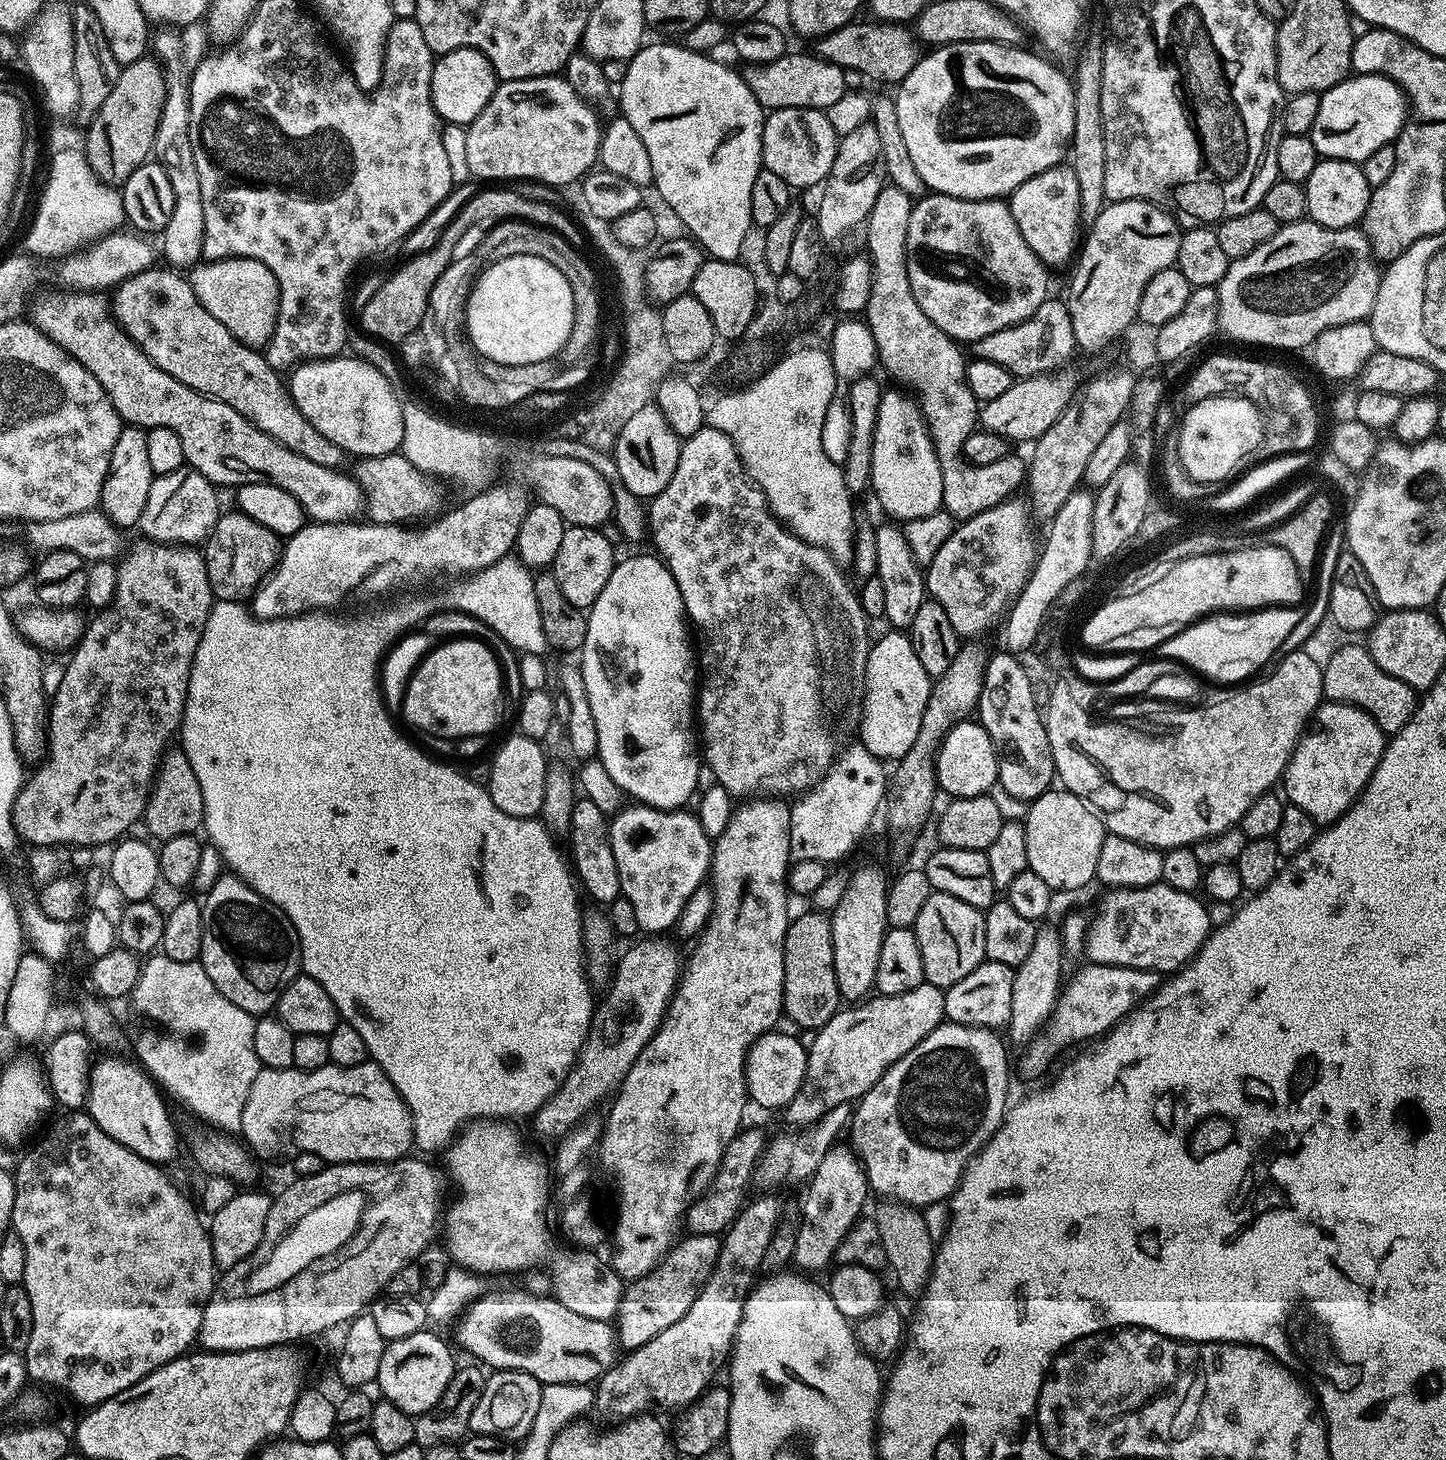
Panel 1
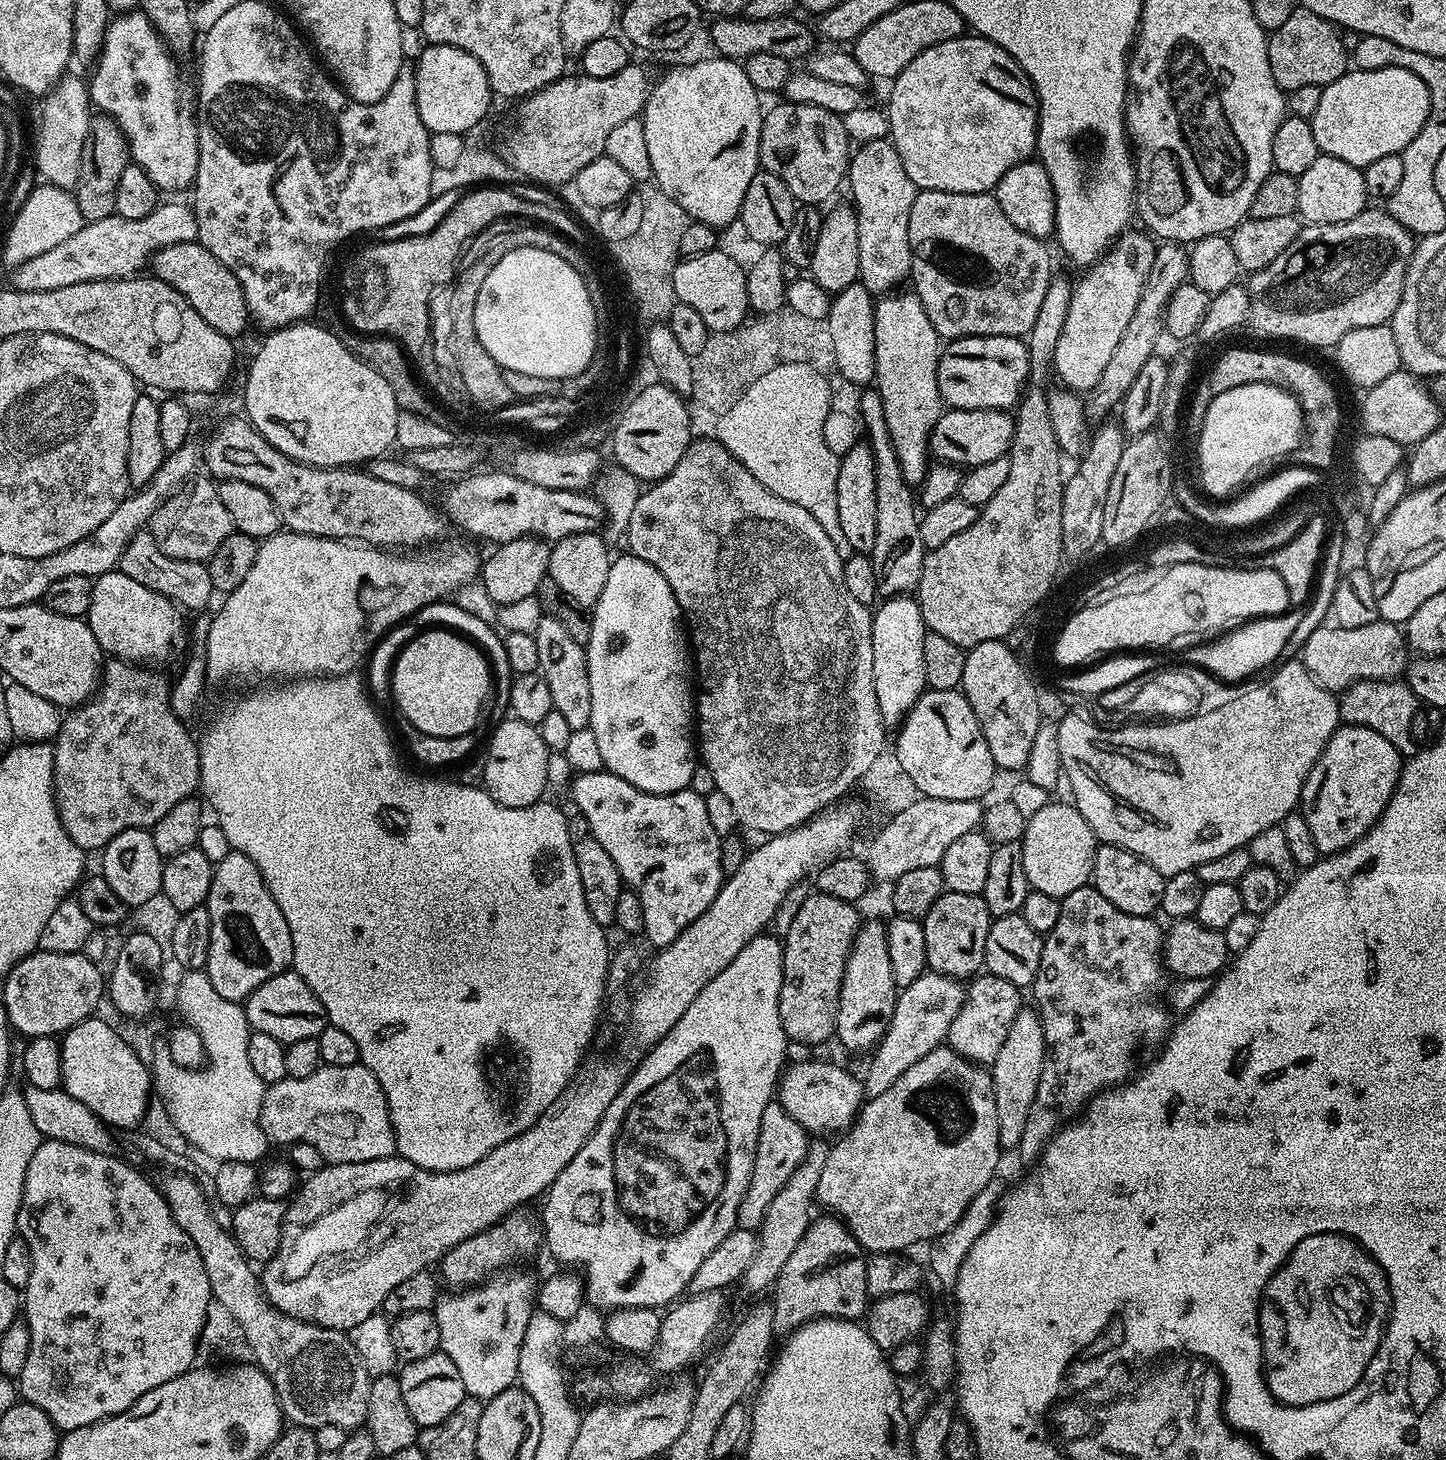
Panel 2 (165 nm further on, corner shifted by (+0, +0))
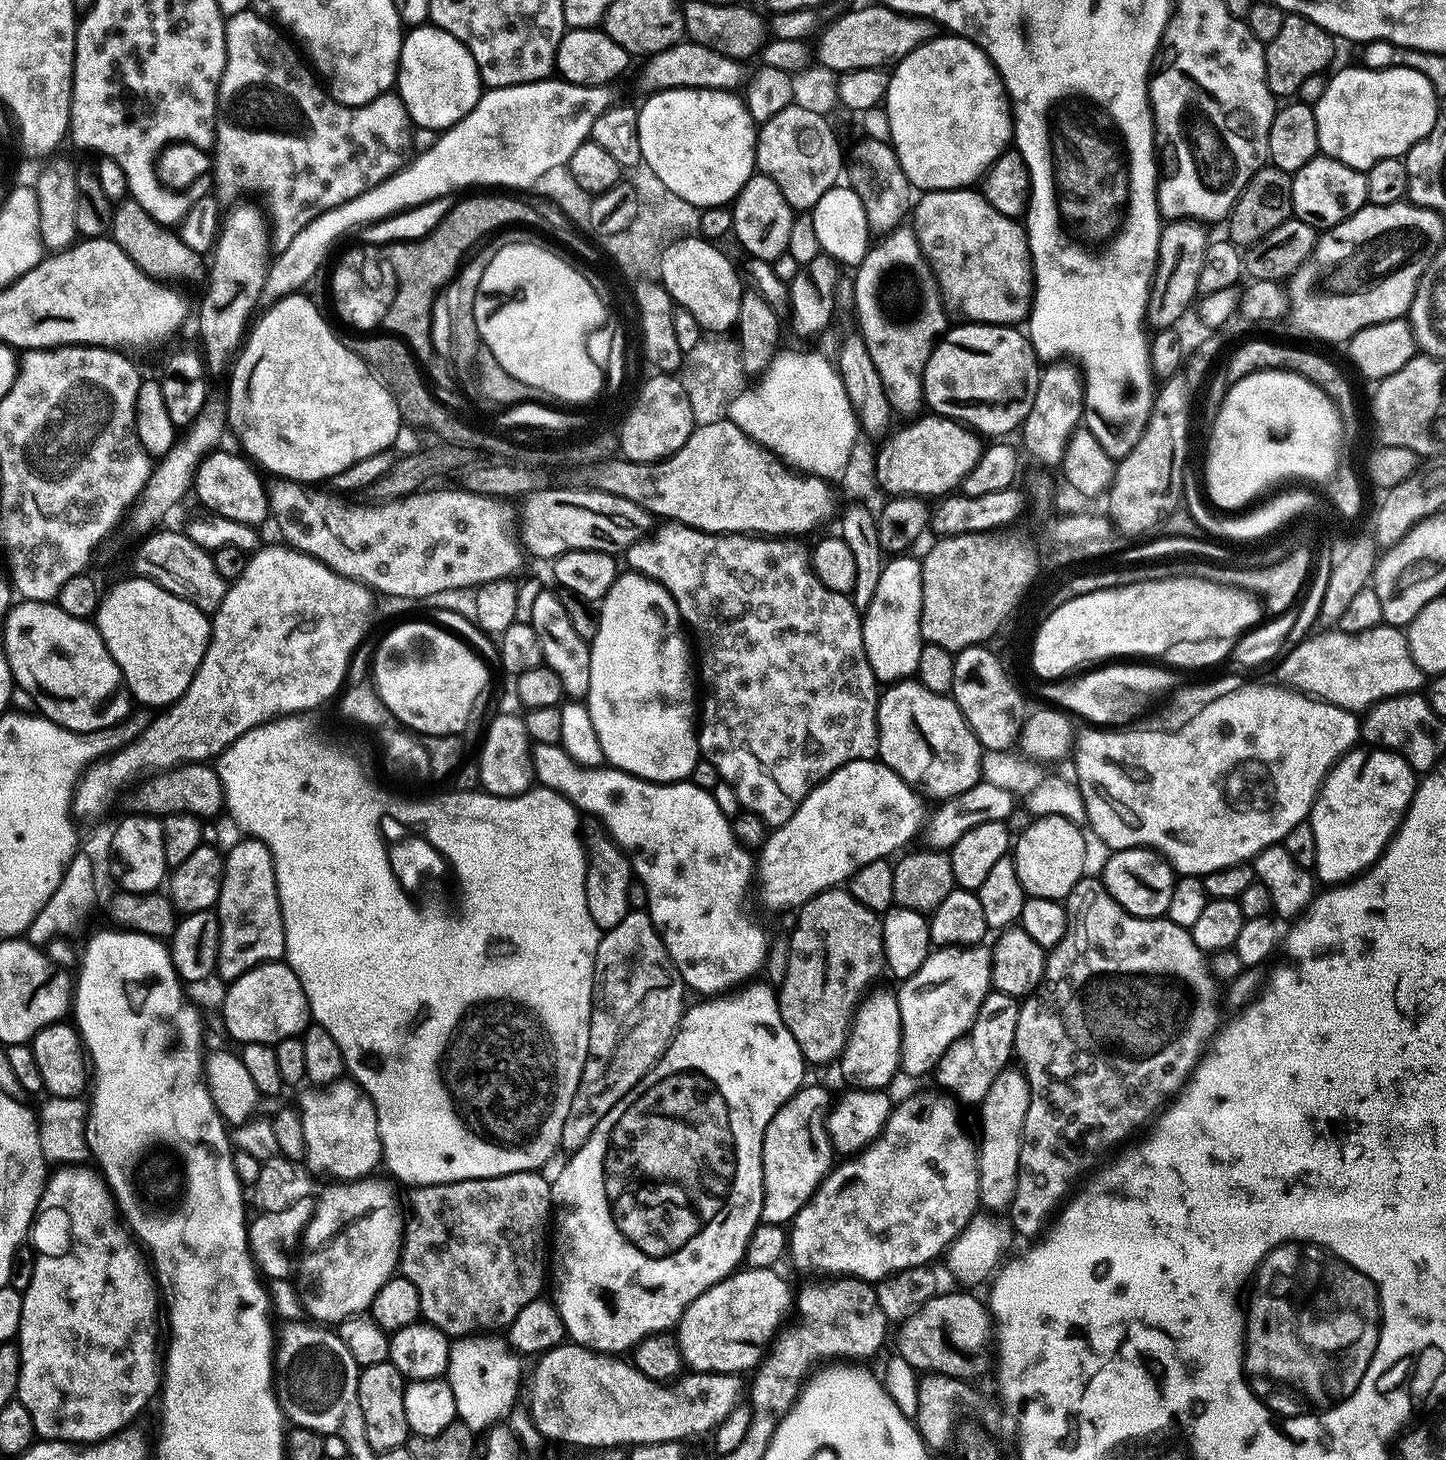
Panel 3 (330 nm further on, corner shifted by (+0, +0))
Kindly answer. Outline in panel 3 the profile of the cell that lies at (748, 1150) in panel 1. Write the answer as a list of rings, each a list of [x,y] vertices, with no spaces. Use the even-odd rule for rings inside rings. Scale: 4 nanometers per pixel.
[[[809,1083],[801,1086],[786,1103],[770,1118],[770,1126],[766,1126],[764,1135],[764,1149],[762,1158],[764,1159],[764,1214],[763,1219],[768,1222],[779,1218],[781,1221],[791,1221],[792,1217],[802,1210],[802,1206],[807,1200],[811,1200],[816,1193],[816,1187],[823,1182],[833,1167],[834,1149],[830,1139],[830,1128],[826,1121],[834,1108],[834,1096],[818,1085]]]

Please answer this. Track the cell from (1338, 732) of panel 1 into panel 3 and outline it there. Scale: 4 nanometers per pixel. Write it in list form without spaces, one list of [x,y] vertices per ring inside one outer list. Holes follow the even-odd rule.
[[[1357,746],[1340,757],[1321,784],[1310,813],[1310,823],[1318,845],[1315,879],[1324,886],[1339,886],[1367,872],[1377,858],[1383,856],[1384,849],[1395,836],[1405,812],[1412,805],[1417,783],[1417,773],[1412,771],[1399,752],[1389,752],[1387,748],[1375,746]]]

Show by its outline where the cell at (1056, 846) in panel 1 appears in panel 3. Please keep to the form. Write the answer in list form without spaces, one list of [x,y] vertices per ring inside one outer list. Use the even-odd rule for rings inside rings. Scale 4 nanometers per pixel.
[[[1037,816],[1024,832],[1015,837],[1014,859],[1025,897],[1067,901],[1070,890],[1074,890],[1076,883],[1086,874],[1084,855],[1088,852],[1088,844],[1080,831],[1081,825],[1061,816]]]

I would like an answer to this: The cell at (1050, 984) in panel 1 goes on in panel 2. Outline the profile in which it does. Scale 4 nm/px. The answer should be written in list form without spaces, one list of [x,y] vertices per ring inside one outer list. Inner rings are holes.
[[[1021,1007],[1014,1022],[1010,1022],[1010,1031],[1006,1034],[1006,1042],[1002,1042],[1002,1050],[998,1050],[998,1058],[990,1065],[994,1086],[994,1106],[998,1106],[998,1138],[1001,1149],[1015,1149],[1020,1143],[1022,1130],[1026,1130],[1026,1117],[1030,1115],[1030,1106],[1034,1106],[1034,1098],[1038,1094],[1038,1078],[1042,1078],[1043,1061],[1044,1035],[1040,1016],[1031,1007]]]

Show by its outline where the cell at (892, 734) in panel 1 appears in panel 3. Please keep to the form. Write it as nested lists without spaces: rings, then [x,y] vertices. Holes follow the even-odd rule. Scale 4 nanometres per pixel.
[[[896,554],[885,563],[878,578],[878,590],[870,606],[862,612],[862,638],[866,658],[877,681],[895,682],[915,677],[920,653],[922,614],[922,574],[920,560],[912,554]]]

